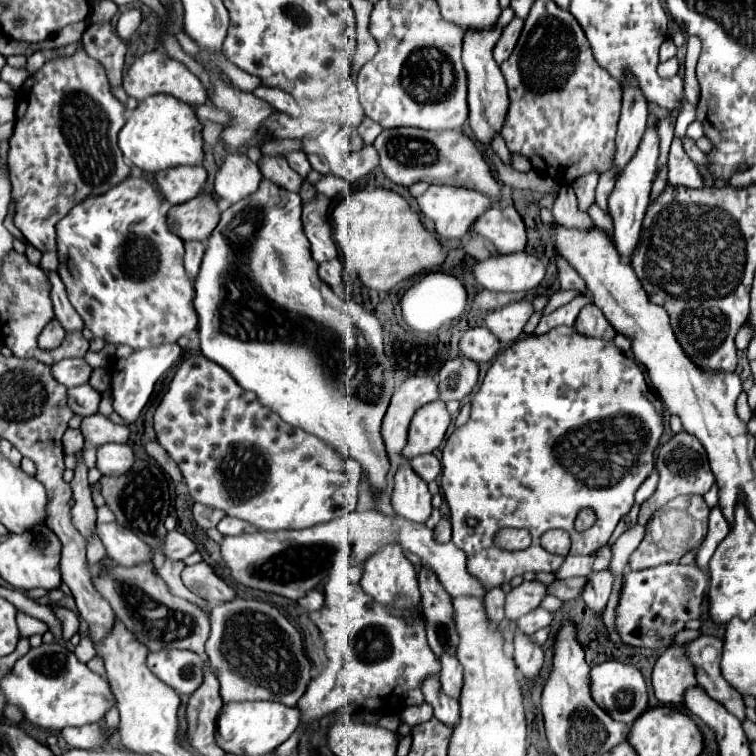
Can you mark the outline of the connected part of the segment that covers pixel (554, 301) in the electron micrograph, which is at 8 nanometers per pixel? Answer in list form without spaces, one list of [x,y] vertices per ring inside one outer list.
[[[559,290],[549,297],[549,301],[543,309],[543,315],[548,315],[561,305],[569,303],[579,292],[575,290]]]

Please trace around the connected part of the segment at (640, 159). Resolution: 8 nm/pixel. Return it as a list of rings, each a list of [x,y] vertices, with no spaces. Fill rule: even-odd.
[[[649,115],[647,129],[645,129],[645,135],[641,139],[641,147],[637,147],[637,155],[633,155],[629,165],[625,165],[623,171],[619,173],[615,189],[611,191],[611,195],[607,199],[609,215],[611,215],[613,225],[615,225],[615,245],[617,245],[619,255],[623,255],[623,257],[631,257],[631,253],[637,247],[639,233],[641,233],[641,221],[643,221],[645,209],[649,205],[651,187],[653,187],[653,181],[655,181],[655,175],[657,175],[659,141],[657,141],[657,135],[653,135],[653,123],[657,123],[657,117]]]

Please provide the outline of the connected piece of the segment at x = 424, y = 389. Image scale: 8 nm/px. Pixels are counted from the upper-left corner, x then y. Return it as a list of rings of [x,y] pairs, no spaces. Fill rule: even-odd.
[[[431,375],[409,377],[393,393],[391,405],[387,409],[387,415],[385,415],[383,427],[381,427],[383,441],[385,441],[385,447],[389,453],[389,461],[391,461],[391,471],[387,477],[389,485],[387,487],[393,487],[395,471],[405,461],[401,457],[401,449],[405,447],[407,427],[409,427],[411,417],[415,415],[415,411],[419,407],[423,407],[425,403],[431,403],[435,399],[439,399],[439,391],[437,391],[437,381]]]

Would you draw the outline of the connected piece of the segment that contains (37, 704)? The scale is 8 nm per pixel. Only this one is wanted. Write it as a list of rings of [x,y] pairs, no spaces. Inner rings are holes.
[[[39,645],[31,649],[1,681],[1,689],[7,701],[19,705],[33,725],[55,733],[65,727],[99,723],[105,713],[115,707],[115,699],[109,691],[107,679],[93,673],[75,657],[71,649],[65,649],[61,645]]]

